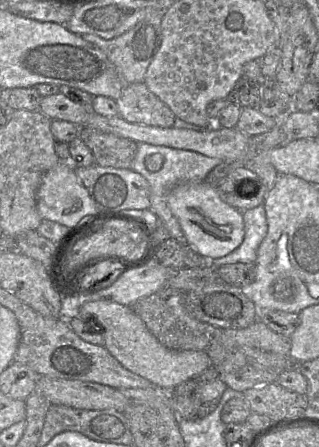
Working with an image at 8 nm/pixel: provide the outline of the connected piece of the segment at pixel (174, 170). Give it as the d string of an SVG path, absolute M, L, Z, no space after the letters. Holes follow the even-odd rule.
M137 142L137 151L129 169L141 174L148 181L150 185L149 210L160 218L161 224L166 228L166 231L169 232L170 238L174 238L181 243L187 243L186 236L177 218L169 208L169 193L179 184L205 181L208 173L221 163L223 163L223 161L219 158L208 157L195 151L153 145L146 142ZM153 154L161 154L163 156L163 163L159 170L151 172L146 166L146 161L147 158L149 156L151 157Z

